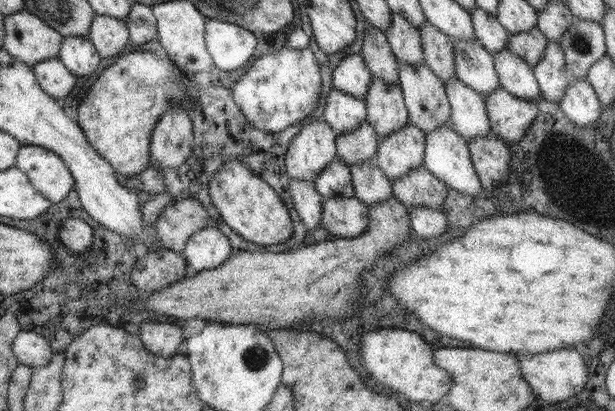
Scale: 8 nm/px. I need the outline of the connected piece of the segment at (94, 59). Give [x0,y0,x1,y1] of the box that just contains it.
[59,36,102,76]

